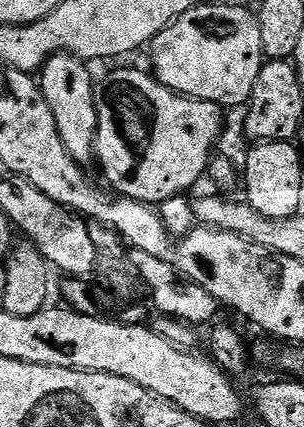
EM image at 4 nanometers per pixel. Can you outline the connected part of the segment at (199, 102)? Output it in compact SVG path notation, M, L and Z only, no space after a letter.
M129 67L123 68L122 71L111 72L102 83L100 80L93 88L93 96L95 97L95 109L97 110L97 136L93 142L95 159L98 164L101 162L101 171L105 174L106 179L104 182L118 196L134 199L140 203L160 205L163 201L167 201L171 197L185 195L188 192L188 187L195 186L200 181L201 175L203 179L203 176L208 172L210 162L215 155L213 146L216 145L217 138L221 135L221 114L223 114L223 108L220 103L208 103L206 99L190 99L187 95L178 95L170 87L164 87L152 74L146 73L144 75L143 72L132 71Z

